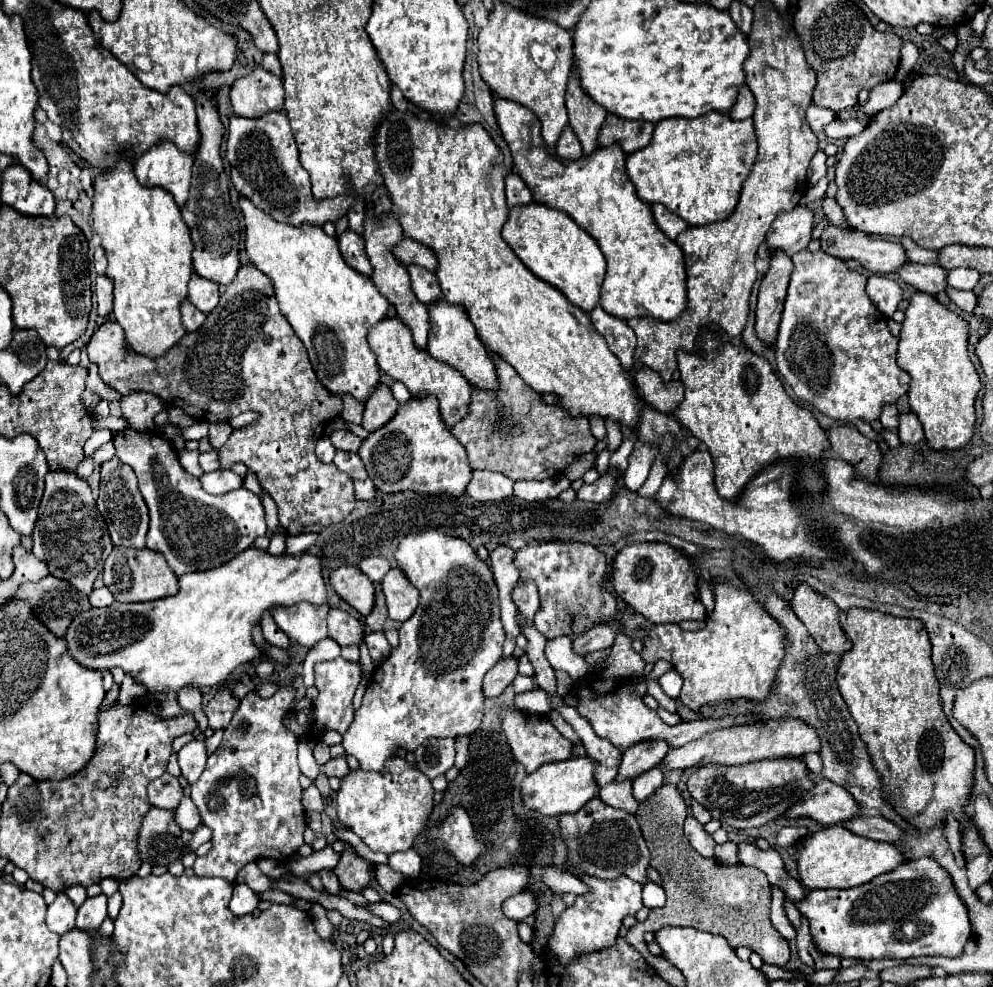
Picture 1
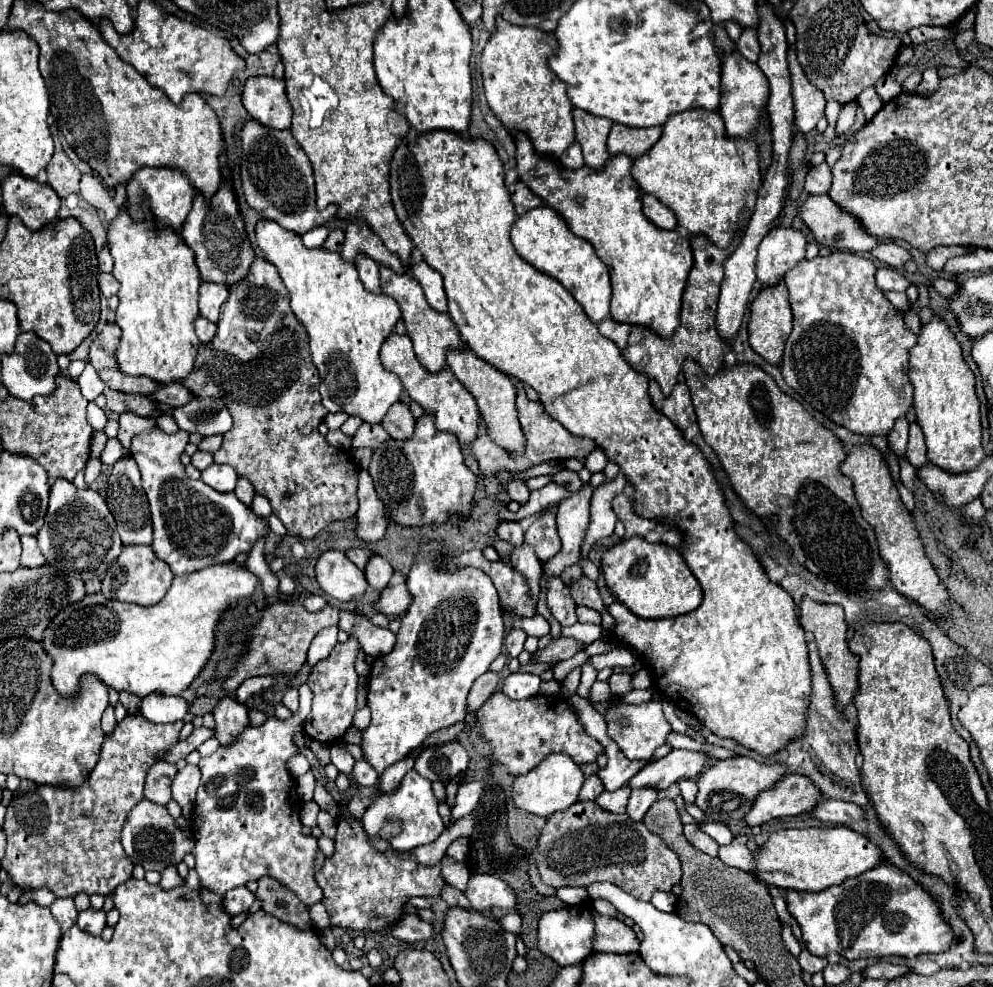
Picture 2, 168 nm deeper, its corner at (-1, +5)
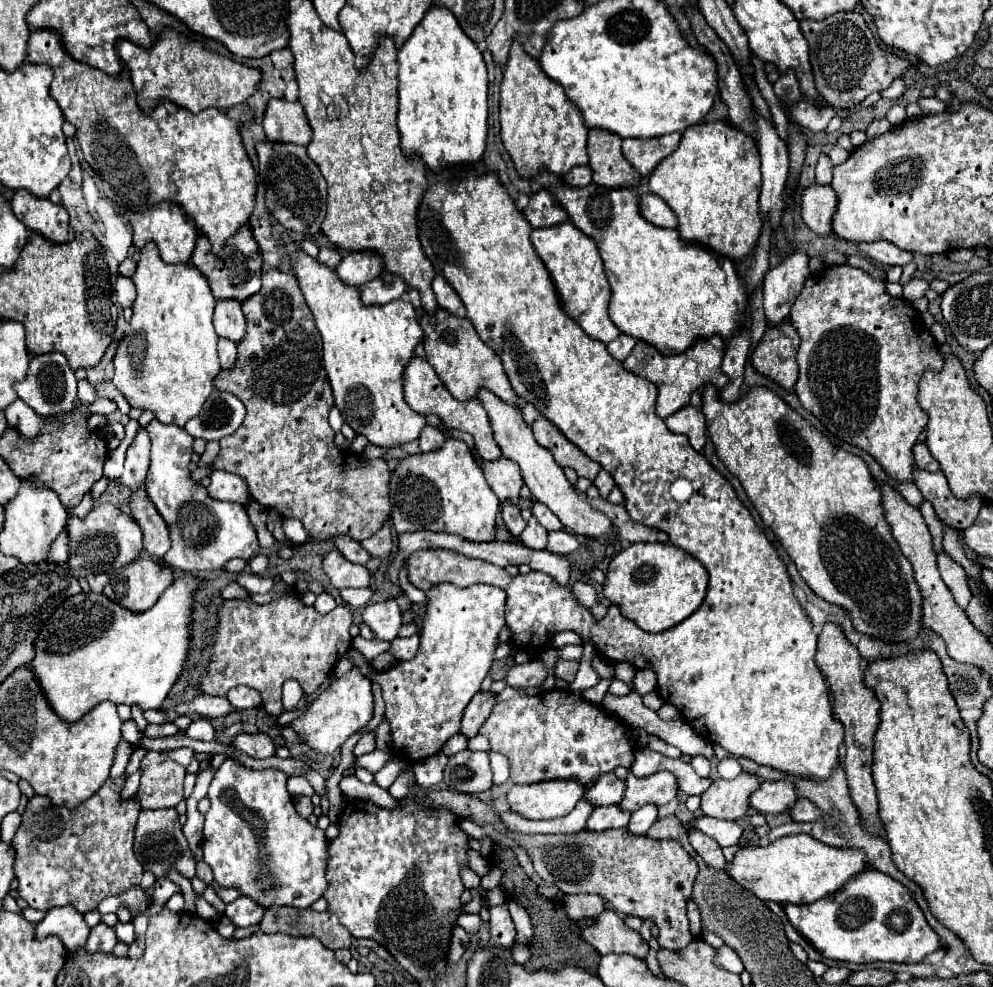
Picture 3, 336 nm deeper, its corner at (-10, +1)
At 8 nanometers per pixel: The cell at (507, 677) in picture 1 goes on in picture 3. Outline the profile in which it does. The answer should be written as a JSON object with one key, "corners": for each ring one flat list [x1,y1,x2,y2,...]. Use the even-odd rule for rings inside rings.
{"corners":[[478,692,470,700,470,706,466,706,466,710,464,710,460,732,466,734,468,738,474,738,478,734,480,726,484,724,484,720,490,716,494,704,498,704,498,694,494,694,494,692]]}

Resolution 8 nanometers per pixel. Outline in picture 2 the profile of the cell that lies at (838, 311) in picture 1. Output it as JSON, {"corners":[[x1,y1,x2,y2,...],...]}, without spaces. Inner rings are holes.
{"corners":[[833,252,815,260,801,260,789,274,785,286,793,310,793,332,785,342,781,372,785,382,799,392,815,410,831,422,855,434,887,436,895,420,903,418,913,404,913,386,907,378,909,350,917,336,905,326,903,312,883,296,875,284,875,264,871,258,853,252]]}

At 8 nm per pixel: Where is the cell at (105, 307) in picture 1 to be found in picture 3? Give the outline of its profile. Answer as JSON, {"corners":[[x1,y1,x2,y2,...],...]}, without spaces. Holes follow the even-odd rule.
{"corners":[[118,276,116,280,116,296,118,296,118,302,122,304,122,308,130,308,134,298,136,298,136,288,134,288,134,282,126,276]]}

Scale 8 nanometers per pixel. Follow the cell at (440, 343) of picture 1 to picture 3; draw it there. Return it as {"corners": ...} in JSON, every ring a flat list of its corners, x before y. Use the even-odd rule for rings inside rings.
{"corners":[[478,390,478,400,482,402,484,410,488,412,488,418,490,418,492,430,494,430,494,440,498,442,502,454,506,458,514,460,520,466,522,476,524,476,524,484,530,488,530,492,534,494,534,498,538,502,546,504,558,516,558,520,566,528,570,528,572,532,584,534,588,538,610,540,614,536,614,528,612,528,610,520,602,512,590,508,590,504,584,500,584,496,578,494,576,488,566,480,562,468,558,468,558,464,554,462,550,450,542,448,536,442,536,438,532,436,530,426,524,422,522,408,518,408,516,404,502,402,500,398,494,398,494,394,490,390]]}

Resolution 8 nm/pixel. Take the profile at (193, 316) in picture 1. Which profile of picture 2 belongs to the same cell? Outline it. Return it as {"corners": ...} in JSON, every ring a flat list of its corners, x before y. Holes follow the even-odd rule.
{"corners":[[197,316,197,320,195,320,195,330,197,330,199,340,201,340,203,344,209,344,209,342,213,340,213,334,217,332,217,326,215,326,213,322]]}

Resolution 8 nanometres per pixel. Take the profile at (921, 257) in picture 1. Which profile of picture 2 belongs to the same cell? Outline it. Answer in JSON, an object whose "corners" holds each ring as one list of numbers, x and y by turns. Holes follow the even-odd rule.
{"corners":[[939,246,933,248,931,252,927,252,927,264,935,270,943,270,943,264,947,262,947,258,951,256,965,255,968,253,968,248,963,246]]}

